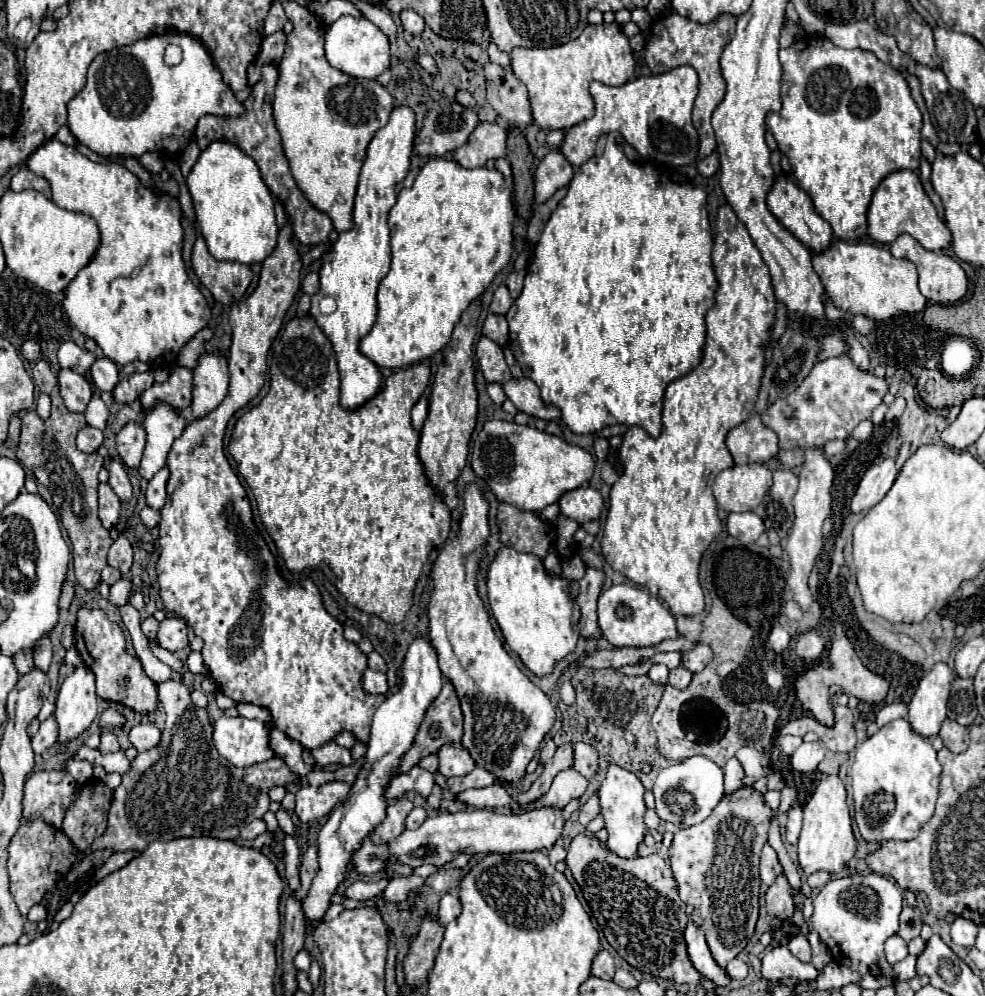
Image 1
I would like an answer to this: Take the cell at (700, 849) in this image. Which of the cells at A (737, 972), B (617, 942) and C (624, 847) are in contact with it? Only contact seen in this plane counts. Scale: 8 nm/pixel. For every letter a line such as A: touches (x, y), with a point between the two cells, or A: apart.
A: touches (731, 960)
B: touches (676, 883)
C: apart

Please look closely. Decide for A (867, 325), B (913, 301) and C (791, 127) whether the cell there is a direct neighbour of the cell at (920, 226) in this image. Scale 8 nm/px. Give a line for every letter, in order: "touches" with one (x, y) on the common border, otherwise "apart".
A: apart
B: touches (878, 243)
C: touches (875, 190)

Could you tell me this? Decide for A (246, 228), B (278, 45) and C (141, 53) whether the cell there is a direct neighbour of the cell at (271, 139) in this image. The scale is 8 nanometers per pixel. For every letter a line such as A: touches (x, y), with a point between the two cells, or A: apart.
A: touches (249, 157)
B: touches (269, 63)
C: touches (220, 115)

